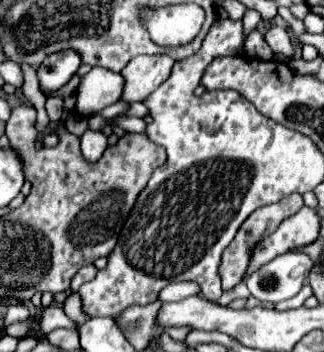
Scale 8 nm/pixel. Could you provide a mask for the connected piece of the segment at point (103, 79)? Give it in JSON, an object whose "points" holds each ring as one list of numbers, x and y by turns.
{"points":[[91,68,81,78,81,86,77,92,77,102,75,102,75,114,89,118,95,112,101,112,103,108,115,104,121,100,125,80,121,74,105,70,105,68]]}

